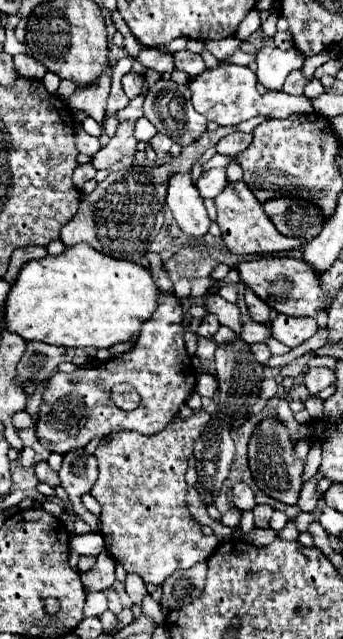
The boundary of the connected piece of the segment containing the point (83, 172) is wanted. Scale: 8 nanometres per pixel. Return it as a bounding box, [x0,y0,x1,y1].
[72,164,96,190]

